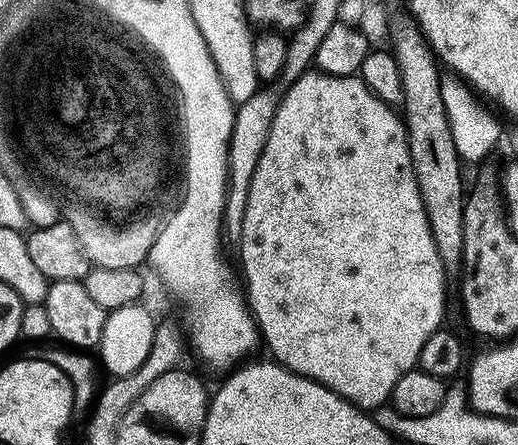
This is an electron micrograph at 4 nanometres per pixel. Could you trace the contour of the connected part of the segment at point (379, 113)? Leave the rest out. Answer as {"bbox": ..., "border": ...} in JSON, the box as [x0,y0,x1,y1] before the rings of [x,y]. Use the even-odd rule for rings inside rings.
{"bbox":[240,69,448,407],"border":[[[311,69],[295,83],[289,84],[285,90],[286,95],[284,91],[278,100],[272,129],[268,129],[268,141],[264,141],[264,153],[260,153],[256,173],[252,173],[252,185],[248,189],[240,236],[240,275],[244,280],[244,294],[254,322],[258,324],[261,342],[274,354],[271,356],[277,362],[298,375],[332,388],[356,407],[385,407],[391,402],[396,381],[400,381],[404,373],[417,368],[424,341],[428,341],[428,337],[432,337],[432,333],[436,333],[443,326],[442,314],[446,311],[448,272],[442,265],[440,253],[436,253],[436,241],[432,241],[432,229],[424,213],[406,140],[406,124],[403,116],[391,104],[380,101],[380,97],[376,97],[376,93],[372,93],[372,89],[368,89],[368,85],[358,75],[329,75]]]}

